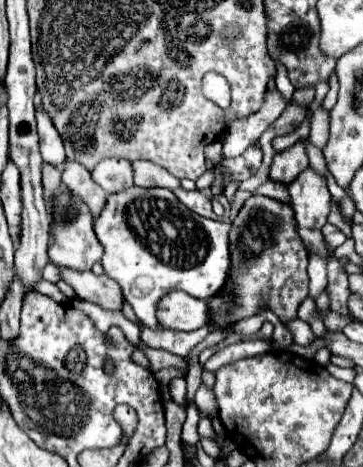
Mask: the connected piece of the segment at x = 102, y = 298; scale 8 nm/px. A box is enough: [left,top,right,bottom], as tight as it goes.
[57,267,123,309]

